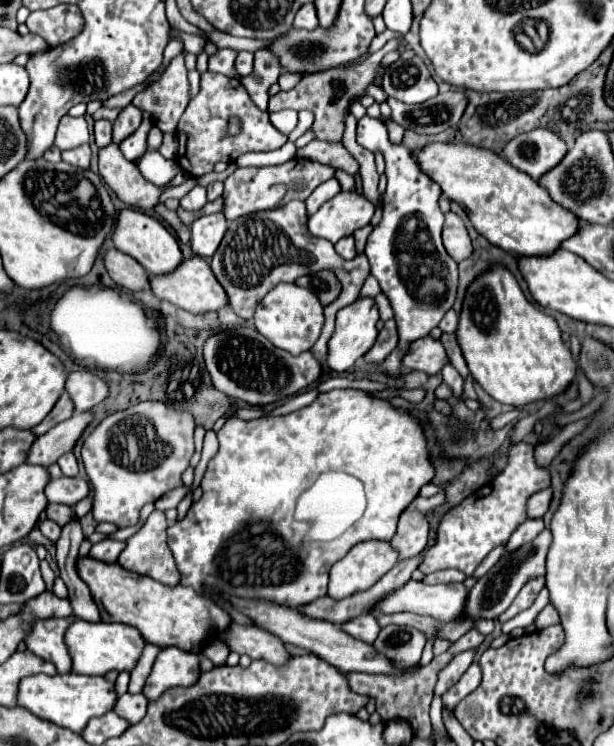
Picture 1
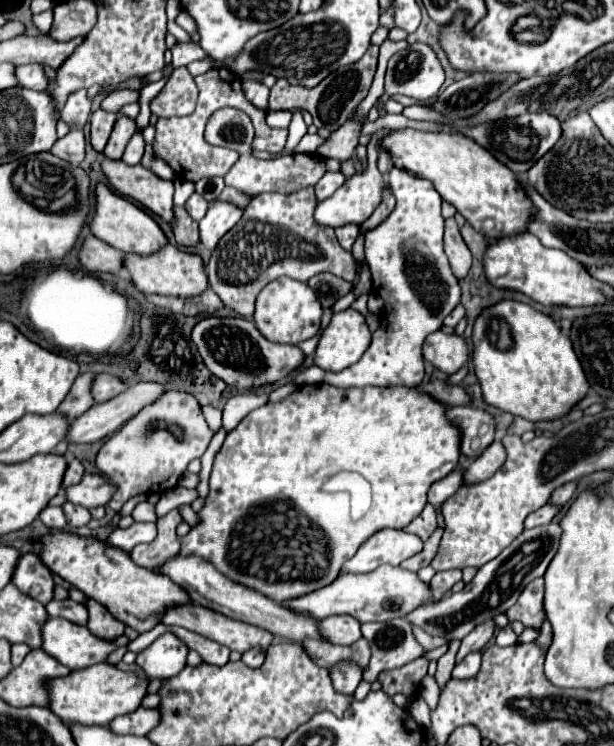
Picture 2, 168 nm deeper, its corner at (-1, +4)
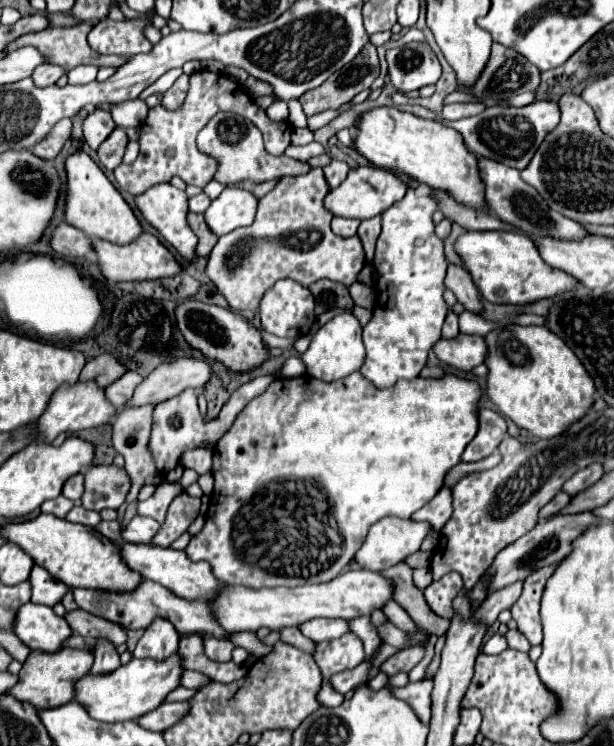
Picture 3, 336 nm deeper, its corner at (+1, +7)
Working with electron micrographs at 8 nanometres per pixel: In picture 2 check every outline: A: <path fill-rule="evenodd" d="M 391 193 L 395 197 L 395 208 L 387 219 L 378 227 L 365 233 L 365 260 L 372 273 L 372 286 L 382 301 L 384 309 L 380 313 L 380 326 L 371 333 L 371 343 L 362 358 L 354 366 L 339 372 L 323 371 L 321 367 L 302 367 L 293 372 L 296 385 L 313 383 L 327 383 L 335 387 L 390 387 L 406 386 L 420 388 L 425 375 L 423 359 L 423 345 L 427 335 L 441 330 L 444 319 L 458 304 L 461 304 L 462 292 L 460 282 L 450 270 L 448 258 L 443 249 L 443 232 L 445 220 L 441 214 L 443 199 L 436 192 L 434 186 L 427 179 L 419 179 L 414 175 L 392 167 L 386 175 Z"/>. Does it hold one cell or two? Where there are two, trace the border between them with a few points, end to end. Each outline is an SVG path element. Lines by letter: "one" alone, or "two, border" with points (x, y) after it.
A: one

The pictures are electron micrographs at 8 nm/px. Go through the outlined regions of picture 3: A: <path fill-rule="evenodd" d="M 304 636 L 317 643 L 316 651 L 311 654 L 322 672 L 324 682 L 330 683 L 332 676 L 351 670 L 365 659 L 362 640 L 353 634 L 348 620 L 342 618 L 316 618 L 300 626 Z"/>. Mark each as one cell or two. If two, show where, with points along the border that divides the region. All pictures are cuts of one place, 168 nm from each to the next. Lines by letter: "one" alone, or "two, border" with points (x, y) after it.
A: two, border (351, 631), (338, 638), (317, 643)

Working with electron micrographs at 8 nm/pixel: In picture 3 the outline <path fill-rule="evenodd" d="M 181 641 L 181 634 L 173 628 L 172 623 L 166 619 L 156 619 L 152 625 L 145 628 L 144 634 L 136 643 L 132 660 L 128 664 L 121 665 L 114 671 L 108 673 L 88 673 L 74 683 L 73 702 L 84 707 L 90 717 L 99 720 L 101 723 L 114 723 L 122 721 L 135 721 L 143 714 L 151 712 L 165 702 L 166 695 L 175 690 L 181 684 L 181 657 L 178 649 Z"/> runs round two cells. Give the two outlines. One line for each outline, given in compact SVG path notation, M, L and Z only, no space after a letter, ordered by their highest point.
M156 619L145 628L144 634L136 643L133 657L139 660L152 659L157 663L171 659L178 653L181 634L166 619Z
M178 654L171 656L171 659L162 660L159 663L152 659L139 660L132 657L128 664L121 665L114 671L108 673L88 673L81 680L76 681L73 689L73 702L80 704L92 719L99 720L101 723L135 721L143 714L151 712L151 710L158 708L160 704L165 702L166 695L181 684L180 676L182 671L181 657Z

